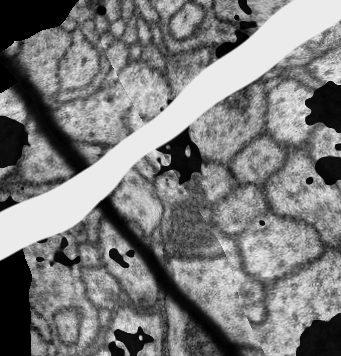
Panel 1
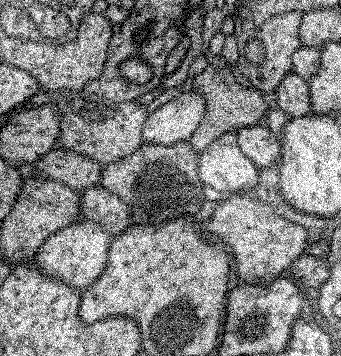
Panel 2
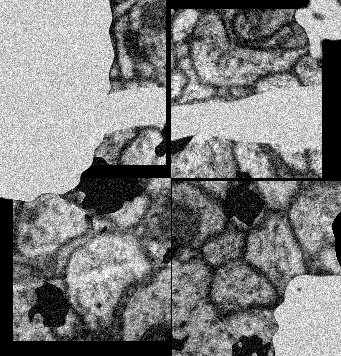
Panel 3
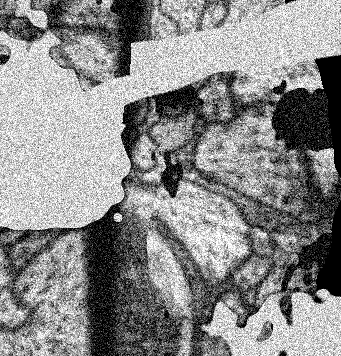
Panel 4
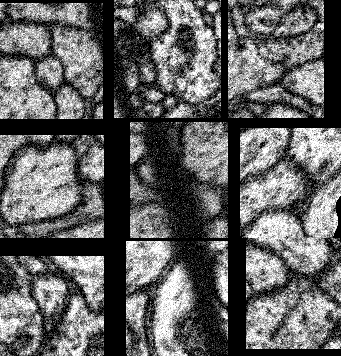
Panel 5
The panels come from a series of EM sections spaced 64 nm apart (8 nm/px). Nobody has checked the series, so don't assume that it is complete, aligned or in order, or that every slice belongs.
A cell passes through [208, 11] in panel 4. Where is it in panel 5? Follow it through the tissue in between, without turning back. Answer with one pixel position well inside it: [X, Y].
[50, 71]

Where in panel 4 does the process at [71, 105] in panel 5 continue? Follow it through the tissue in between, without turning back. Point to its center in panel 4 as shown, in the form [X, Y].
[212, 97]

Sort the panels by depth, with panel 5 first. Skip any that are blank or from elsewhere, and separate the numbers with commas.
5, 2, 1, 3, 4

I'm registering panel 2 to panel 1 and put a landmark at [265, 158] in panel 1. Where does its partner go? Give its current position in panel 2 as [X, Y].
[68, 161]

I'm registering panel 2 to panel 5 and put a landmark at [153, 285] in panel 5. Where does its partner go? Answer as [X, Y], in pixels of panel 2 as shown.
[228, 280]

